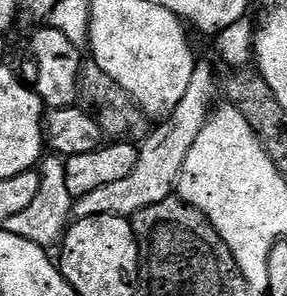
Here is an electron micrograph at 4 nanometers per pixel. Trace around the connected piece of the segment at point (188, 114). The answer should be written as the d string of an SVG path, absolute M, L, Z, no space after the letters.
M204 63L197 64L190 79L190 87L186 87L186 95L182 95L182 103L178 103L174 112L163 118L157 124L160 126L157 129L155 126L139 146L140 158L134 166L134 171L130 171L130 175L126 175L126 179L119 183L109 183L107 187L98 187L98 191L92 191L90 195L75 198L73 218L118 215L130 219L138 211L154 207L154 203L162 203L162 199L173 196L180 172L186 163L186 155L190 155L194 139L198 139L202 127L214 112L212 100L216 97L216 85L218 89L218 79L216 83L211 67Z

